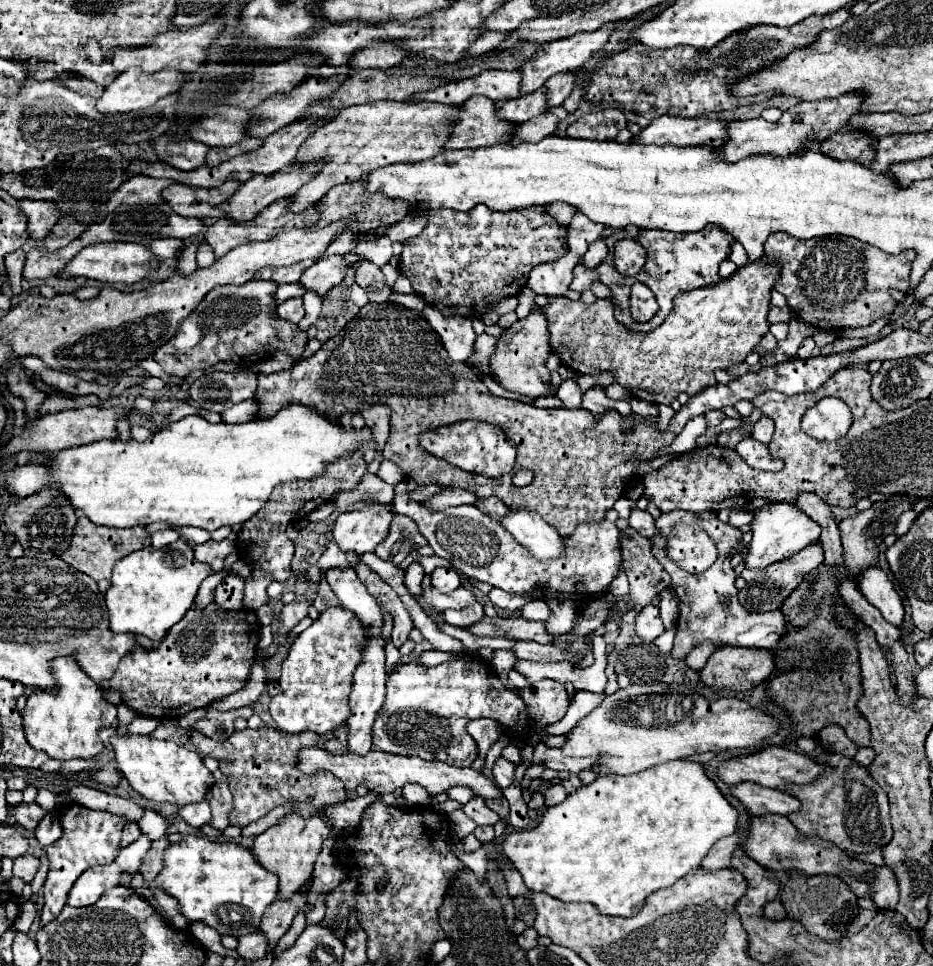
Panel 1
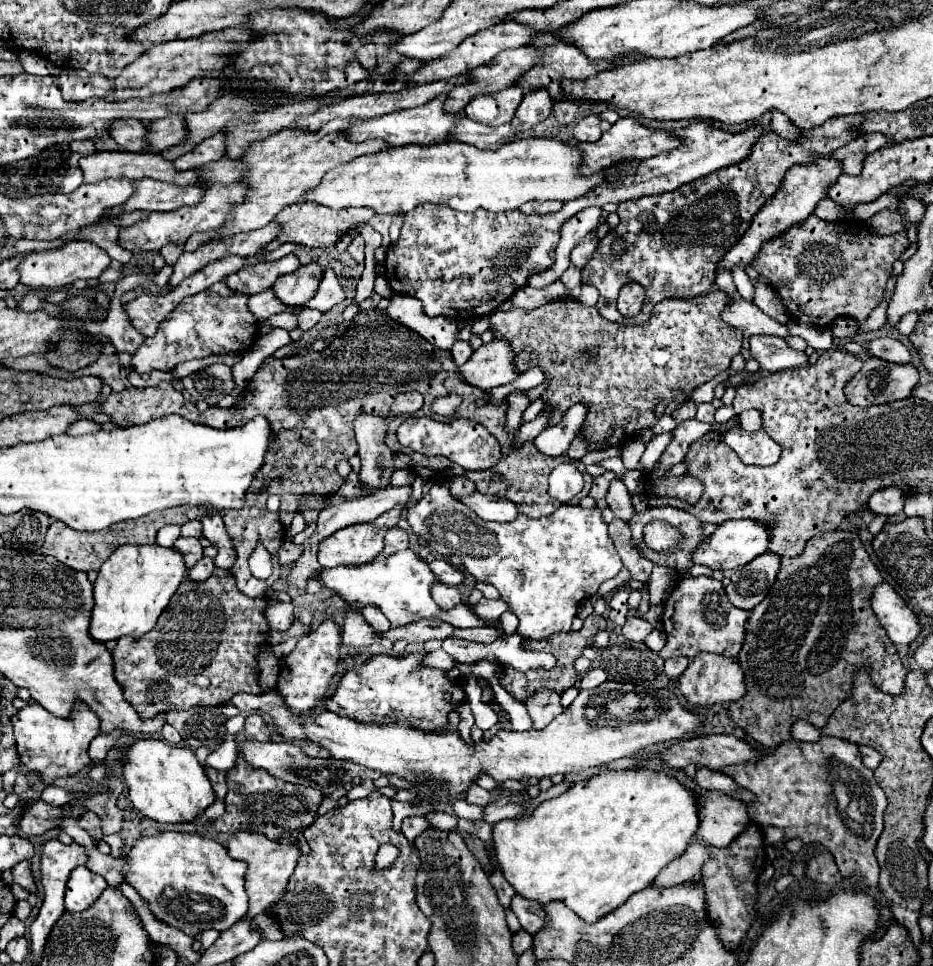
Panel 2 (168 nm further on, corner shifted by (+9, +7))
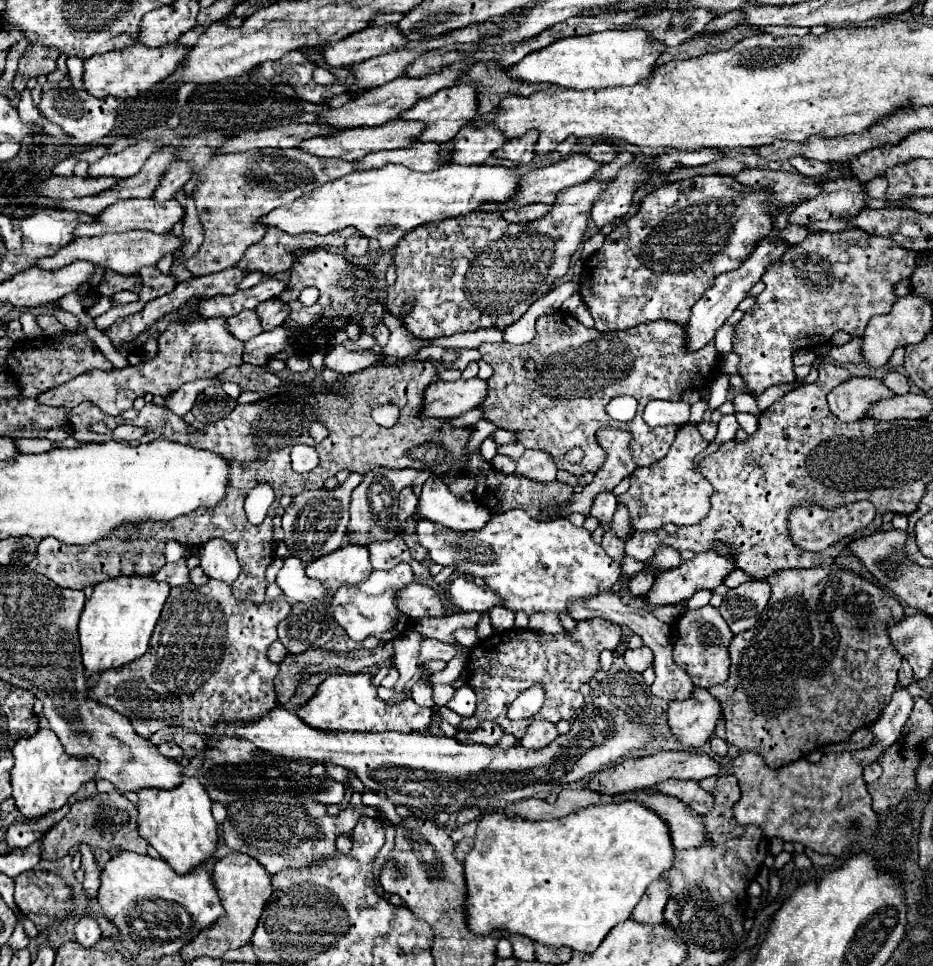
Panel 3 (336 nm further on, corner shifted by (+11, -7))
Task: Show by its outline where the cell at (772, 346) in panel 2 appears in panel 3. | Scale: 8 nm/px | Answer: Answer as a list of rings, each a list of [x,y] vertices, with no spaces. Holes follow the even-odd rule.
[[[846,229],[846,231],[840,231],[840,233],[828,233],[828,231],[816,231],[816,233],[810,233],[802,243],[798,245],[790,245],[790,249],[780,257],[780,261],[772,263],[768,267],[768,271],[762,275],[762,283],[766,285],[764,291],[756,297],[756,307],[750,309],[742,321],[736,325],[736,339],[734,339],[734,351],[742,357],[740,361],[740,367],[738,367],[738,373],[742,375],[742,379],[746,381],[746,387],[752,391],[752,393],[762,393],[766,387],[770,385],[776,385],[776,383],[792,383],[796,381],[796,373],[794,373],[793,354],[798,349],[816,349],[824,343],[830,341],[830,337],[836,333],[836,331],[846,331],[850,333],[852,337],[862,337],[864,335],[864,329],[870,321],[870,317],[874,315],[884,315],[892,309],[892,303],[896,301],[896,295],[892,293],[892,285],[898,283],[900,279],[904,277],[910,277],[916,269],[916,253],[912,253],[910,249],[904,249],[900,247],[894,239],[884,239],[884,237],[876,237],[876,235],[868,235],[866,231],[860,231],[860,229]]]

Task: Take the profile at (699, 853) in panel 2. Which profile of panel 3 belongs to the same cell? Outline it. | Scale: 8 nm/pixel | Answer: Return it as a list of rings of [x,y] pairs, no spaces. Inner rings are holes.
[[[656,879],[656,883],[652,883],[648,887],[648,891],[644,893],[644,897],[640,899],[640,903],[636,905],[632,919],[640,921],[640,923],[650,923],[656,925],[664,919],[664,907],[670,899],[670,887],[666,879]]]

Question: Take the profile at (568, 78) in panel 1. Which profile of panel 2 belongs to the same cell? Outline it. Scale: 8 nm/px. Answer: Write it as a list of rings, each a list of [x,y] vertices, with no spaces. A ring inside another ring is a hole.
[[[546,89],[526,93],[518,111],[516,111],[516,117],[512,121],[514,131],[516,133],[526,133],[536,123],[544,121],[550,115],[550,111],[552,111],[552,99],[550,99]]]

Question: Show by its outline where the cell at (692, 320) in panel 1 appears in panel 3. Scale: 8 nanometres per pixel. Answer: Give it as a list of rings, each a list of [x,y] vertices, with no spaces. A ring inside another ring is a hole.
[[[556,311],[550,315],[542,315],[536,321],[536,339],[532,339],[532,343],[526,343],[526,345],[512,345],[506,341],[482,343],[478,347],[478,351],[482,353],[482,359],[494,369],[494,375],[488,379],[488,395],[486,395],[484,403],[480,405],[480,409],[486,411],[486,419],[490,419],[494,425],[498,425],[502,429],[516,431],[518,441],[526,449],[548,451],[554,457],[558,469],[566,469],[572,475],[596,473],[604,465],[606,451],[600,449],[600,443],[596,439],[596,431],[600,427],[616,427],[616,429],[630,431],[630,435],[632,435],[630,451],[632,451],[632,459],[637,466],[652,465],[654,461],[662,459],[668,453],[678,427],[656,427],[656,429],[648,427],[642,421],[642,411],[644,411],[646,403],[652,399],[678,401],[686,389],[700,391],[700,389],[704,389],[704,379],[706,379],[706,387],[708,387],[708,381],[712,379],[712,383],[714,383],[714,379],[718,377],[718,371],[716,371],[718,353],[714,349],[714,341],[704,345],[698,351],[690,351],[686,327],[678,325],[678,323],[668,323],[668,321],[655,321],[625,331],[602,333],[594,328],[584,327],[570,313]],[[526,359],[536,361],[538,373],[530,375],[524,371]],[[618,395],[630,395],[638,401],[636,417],[628,423],[614,421],[606,413],[606,405],[610,403],[610,399],[614,399]],[[574,447],[580,447],[584,451],[584,459],[576,465],[566,461],[566,453]]]

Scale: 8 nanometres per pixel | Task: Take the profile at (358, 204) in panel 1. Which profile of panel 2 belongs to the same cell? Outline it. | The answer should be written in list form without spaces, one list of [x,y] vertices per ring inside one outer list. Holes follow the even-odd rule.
[[[296,203],[290,205],[286,209],[282,209],[278,213],[278,217],[274,217],[274,221],[282,227],[280,235],[266,243],[266,251],[274,251],[276,247],[280,247],[282,243],[298,243],[304,247],[332,247],[338,237],[342,237],[344,233],[348,233],[350,229],[357,228],[358,224],[368,221],[374,213],[370,213],[370,209],[342,209],[342,211],[332,211],[314,203]]]

